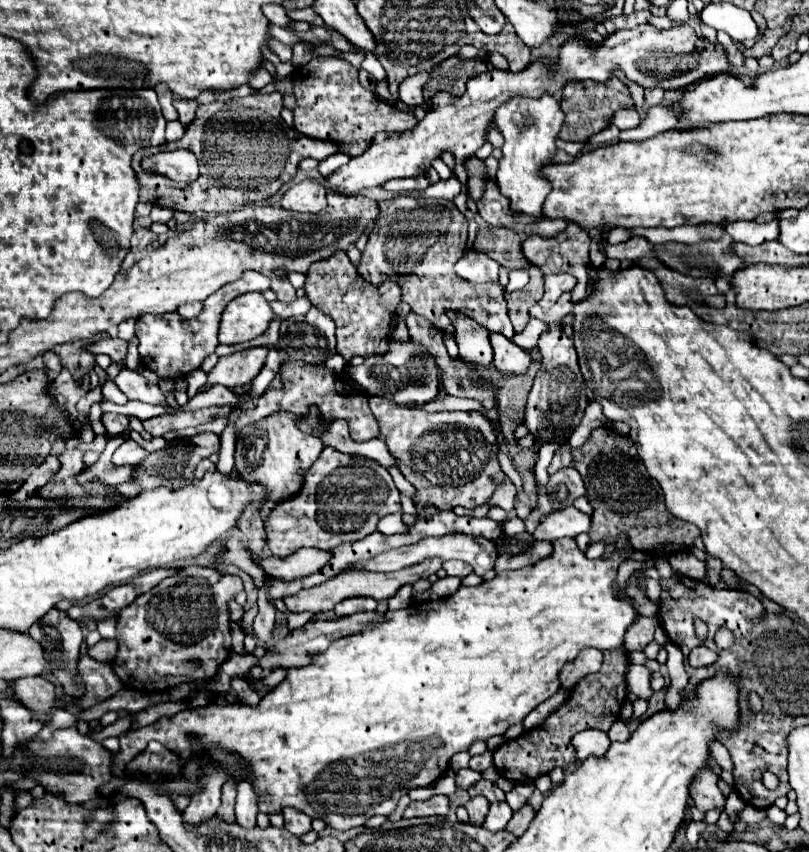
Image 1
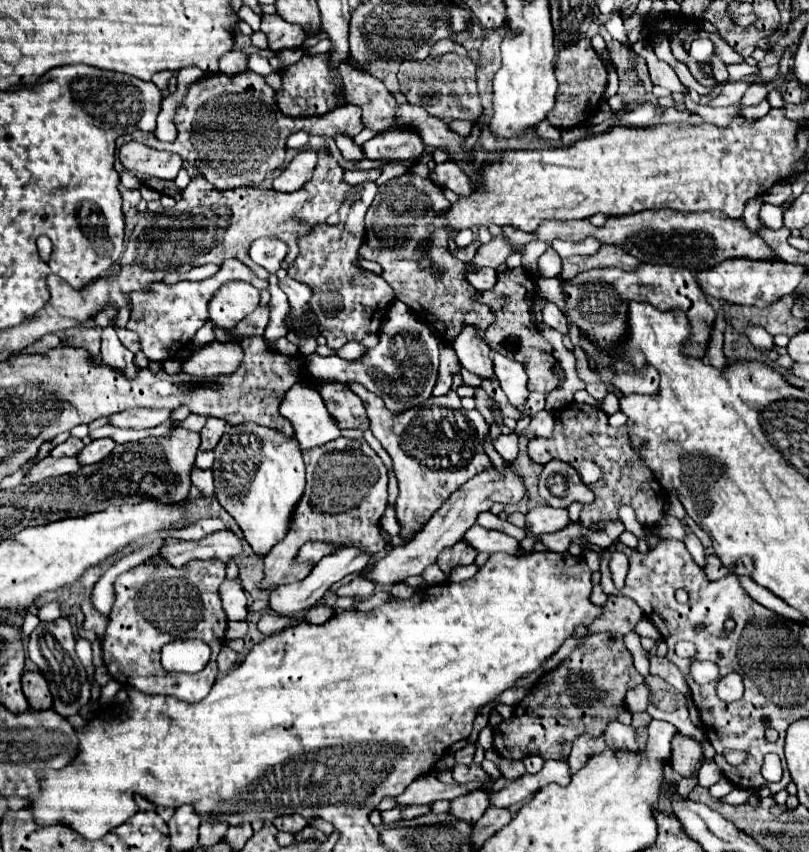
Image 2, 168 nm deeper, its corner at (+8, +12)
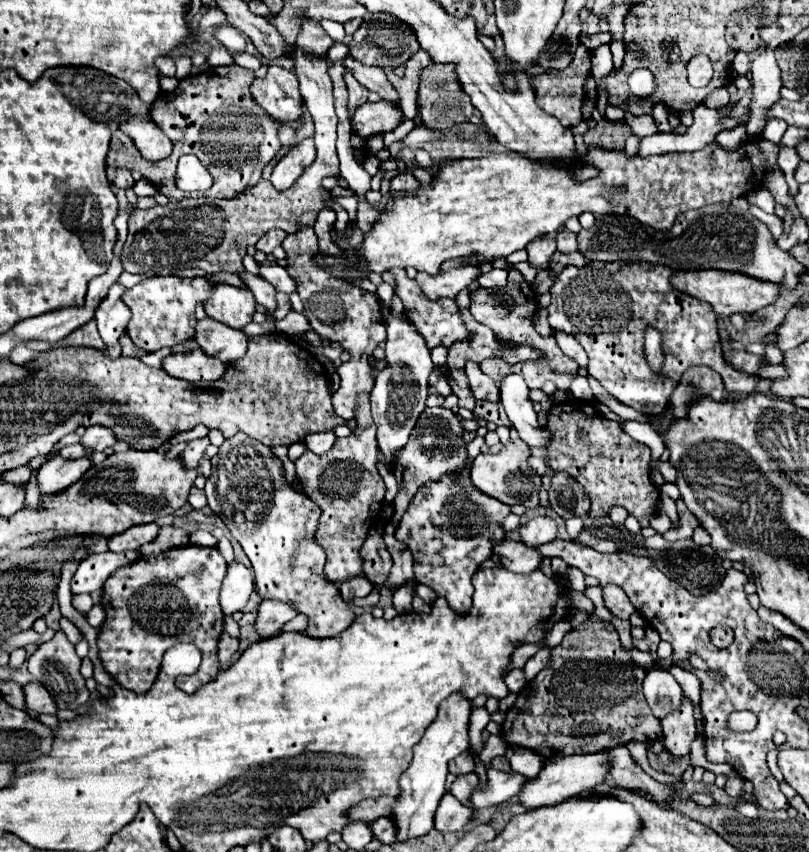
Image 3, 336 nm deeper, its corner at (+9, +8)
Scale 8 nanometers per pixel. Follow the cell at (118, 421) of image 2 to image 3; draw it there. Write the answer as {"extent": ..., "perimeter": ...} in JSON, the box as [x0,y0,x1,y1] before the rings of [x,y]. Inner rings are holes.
{"extent":[82,426,118,452],"perimeter":[[[90,426],[86,430],[86,434],[82,436],[82,446],[94,448],[98,452],[112,448],[116,442],[118,442],[118,438],[112,434],[110,428],[104,428],[104,426]]]}

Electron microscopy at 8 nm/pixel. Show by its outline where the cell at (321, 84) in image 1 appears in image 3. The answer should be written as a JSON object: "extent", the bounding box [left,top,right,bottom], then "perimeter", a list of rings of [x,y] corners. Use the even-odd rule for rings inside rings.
{"extent":[252,66,304,122],"perimeter":[[[270,66],[266,78],[252,82],[254,100],[276,120],[290,122],[300,120],[304,112],[304,100],[298,90],[298,80],[292,70]]]}

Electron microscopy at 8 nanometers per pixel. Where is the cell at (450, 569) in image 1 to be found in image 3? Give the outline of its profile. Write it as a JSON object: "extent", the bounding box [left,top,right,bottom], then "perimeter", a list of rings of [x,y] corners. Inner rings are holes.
{"extent":[396,472,510,612],"perimeter":[[[462,472],[458,476],[444,476],[440,482],[428,482],[420,488],[400,520],[396,538],[406,542],[412,550],[416,582],[426,584],[438,596],[444,596],[456,612],[468,612],[474,592],[470,578],[478,566],[490,558],[492,542],[504,538],[500,524],[508,514],[510,508],[506,504],[476,490],[468,472]],[[478,518],[482,518],[482,522]],[[452,540],[468,540],[468,544],[454,544]]]}

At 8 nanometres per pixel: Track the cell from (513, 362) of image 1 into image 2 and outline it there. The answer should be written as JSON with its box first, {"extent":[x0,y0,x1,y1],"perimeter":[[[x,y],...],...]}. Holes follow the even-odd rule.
{"extent":[495,352,529,408],"perimeter":[[[495,352],[495,376],[503,388],[503,392],[507,394],[507,400],[513,408],[523,408],[529,396],[527,390],[527,374],[521,368],[521,364],[517,364],[515,360],[507,360],[507,356],[497,356]]]}

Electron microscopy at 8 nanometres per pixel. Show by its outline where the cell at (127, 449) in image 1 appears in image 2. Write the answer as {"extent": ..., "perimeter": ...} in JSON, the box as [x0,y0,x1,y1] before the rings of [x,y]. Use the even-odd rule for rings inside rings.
{"extent":[77,438,115,466],"perimeter":[[[111,438],[93,440],[91,444],[87,444],[87,446],[77,454],[77,462],[79,462],[81,466],[101,462],[105,456],[109,456],[109,452],[111,452],[113,448],[115,448],[115,442],[113,442]]]}

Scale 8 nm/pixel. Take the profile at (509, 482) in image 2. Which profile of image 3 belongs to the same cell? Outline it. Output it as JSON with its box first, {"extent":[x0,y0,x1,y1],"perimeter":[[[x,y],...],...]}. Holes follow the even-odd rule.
{"extent":[470,426,540,508],"perimeter":[[[513,426],[510,427],[510,438],[512,438],[512,442],[508,446],[504,446],[498,454],[478,454],[472,460],[470,480],[474,482],[474,486],[480,492],[484,492],[486,496],[494,496],[508,506],[522,504],[526,508],[536,508],[538,506],[538,492],[540,492],[540,478],[534,476],[534,472],[526,464],[530,450],[518,438],[518,432]]]}

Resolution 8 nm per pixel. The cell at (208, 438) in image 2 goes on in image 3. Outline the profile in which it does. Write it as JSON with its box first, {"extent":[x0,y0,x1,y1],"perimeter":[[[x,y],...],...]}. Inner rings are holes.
{"extent":[182,436,210,468],"perimeter":[[[208,436],[188,442],[186,450],[182,452],[182,456],[184,456],[184,458],[182,458],[182,460],[184,460],[184,466],[186,466],[186,468],[198,468],[200,460],[206,456],[206,448],[208,448],[208,446],[210,446]]]}

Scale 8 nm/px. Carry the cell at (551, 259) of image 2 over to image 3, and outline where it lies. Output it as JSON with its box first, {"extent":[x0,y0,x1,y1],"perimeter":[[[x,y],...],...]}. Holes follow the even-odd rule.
{"extent":[528,236,556,268],"perimeter":[[[552,236],[548,238],[538,238],[538,240],[532,240],[528,246],[528,262],[534,266],[534,268],[544,268],[550,264],[550,258],[552,254],[556,252],[556,240]]]}

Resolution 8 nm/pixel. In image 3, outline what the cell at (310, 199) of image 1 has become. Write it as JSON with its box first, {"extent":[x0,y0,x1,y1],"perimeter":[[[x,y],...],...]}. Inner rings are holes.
{"extent":[272,140,316,190],"perimeter":[[[304,140],[298,146],[294,146],[274,168],[272,172],[272,184],[276,190],[288,190],[296,178],[300,178],[304,174],[304,168],[308,168],[312,164],[312,160],[316,158],[316,150],[314,150],[314,142],[312,140]]]}

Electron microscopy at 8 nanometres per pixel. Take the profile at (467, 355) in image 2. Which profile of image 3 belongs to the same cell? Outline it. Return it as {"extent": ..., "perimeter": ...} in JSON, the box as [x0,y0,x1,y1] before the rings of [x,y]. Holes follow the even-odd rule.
{"extent":[464,362,500,402],"perimeter":[[[468,362],[464,366],[464,372],[470,380],[470,388],[472,388],[472,394],[480,400],[490,400],[490,402],[498,402],[500,398],[500,390],[496,384],[492,384],[492,378],[486,376],[480,366],[476,362]]]}

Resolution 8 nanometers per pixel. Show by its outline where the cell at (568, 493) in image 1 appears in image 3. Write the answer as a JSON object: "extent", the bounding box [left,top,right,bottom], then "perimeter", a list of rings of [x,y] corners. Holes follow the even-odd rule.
{"extent":[548,472,590,520],"perimeter":[[[556,472],[550,480],[548,500],[552,510],[564,520],[574,516],[586,516],[590,510],[590,500],[578,480],[566,472]]]}

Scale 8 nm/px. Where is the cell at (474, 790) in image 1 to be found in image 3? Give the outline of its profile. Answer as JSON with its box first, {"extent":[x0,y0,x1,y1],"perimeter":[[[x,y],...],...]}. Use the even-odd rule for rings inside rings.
{"extent":[450,772,478,804],"perimeter":[[[470,772],[470,774],[462,774],[462,776],[458,776],[458,778],[452,782],[450,792],[452,792],[462,804],[466,804],[470,792],[472,792],[476,786],[478,786],[478,776],[476,776],[474,772]]]}

